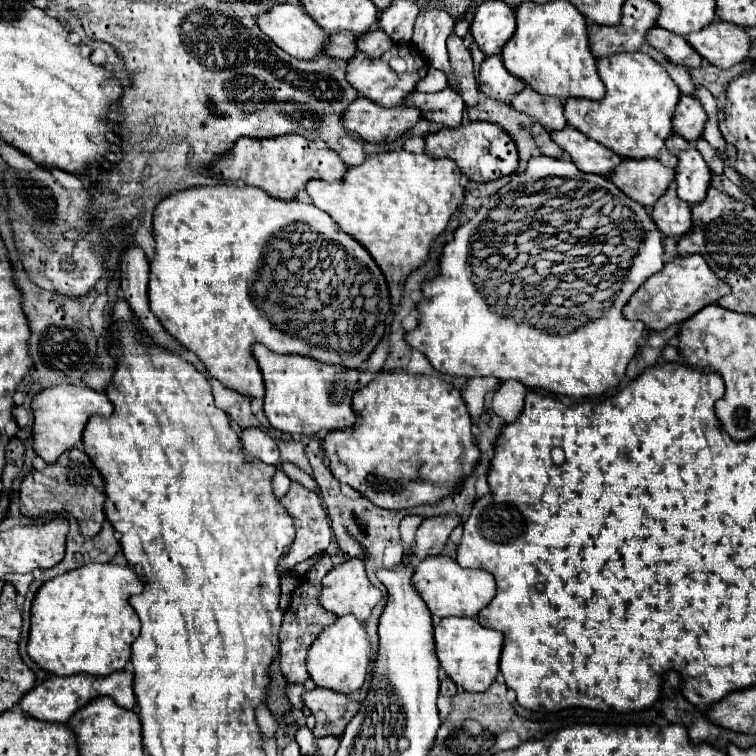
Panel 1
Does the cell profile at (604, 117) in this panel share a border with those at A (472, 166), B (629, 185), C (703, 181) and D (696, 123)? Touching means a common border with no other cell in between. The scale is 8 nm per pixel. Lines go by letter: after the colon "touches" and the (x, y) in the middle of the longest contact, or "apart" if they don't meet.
A: apart
B: touches (651, 157)
C: touches (676, 157)
D: touches (674, 112)

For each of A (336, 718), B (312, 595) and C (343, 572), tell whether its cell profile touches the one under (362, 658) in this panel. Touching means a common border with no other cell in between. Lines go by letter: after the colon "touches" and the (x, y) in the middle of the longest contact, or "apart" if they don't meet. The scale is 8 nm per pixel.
A: touches (334, 690)
B: touches (312, 644)
C: touches (354, 617)

